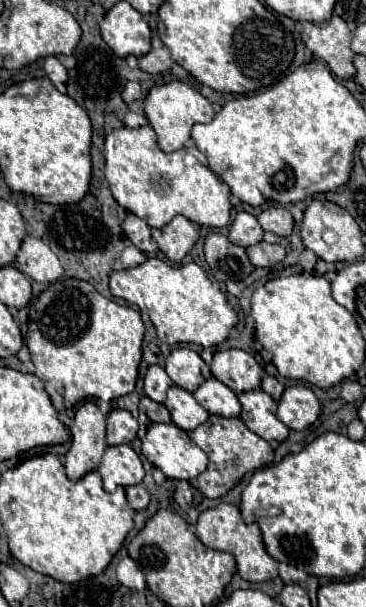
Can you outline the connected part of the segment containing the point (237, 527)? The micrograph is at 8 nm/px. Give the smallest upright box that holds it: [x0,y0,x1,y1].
[196,503,278,583]

